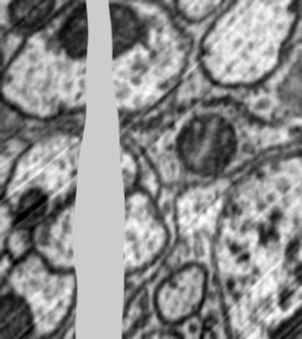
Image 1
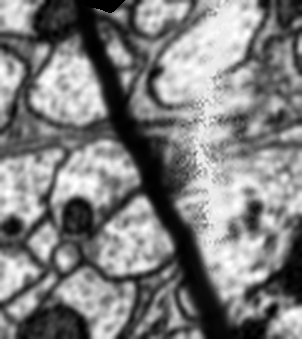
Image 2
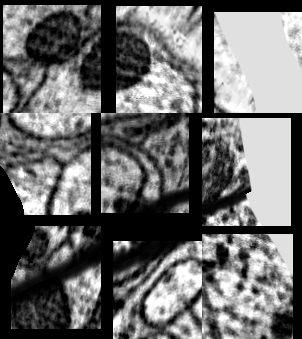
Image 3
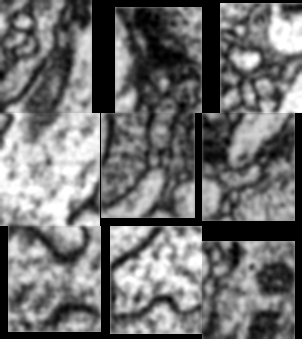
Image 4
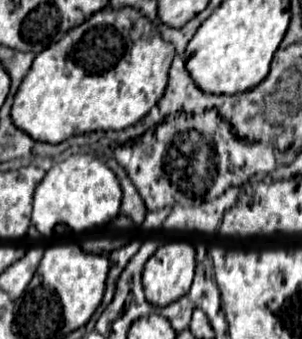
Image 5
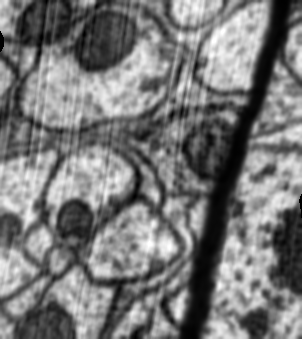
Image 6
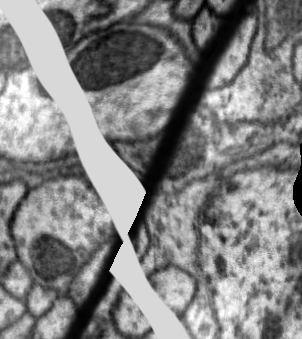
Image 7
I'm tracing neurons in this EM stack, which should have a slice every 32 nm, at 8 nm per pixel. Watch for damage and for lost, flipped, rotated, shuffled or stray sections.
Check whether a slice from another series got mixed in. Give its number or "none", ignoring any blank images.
4

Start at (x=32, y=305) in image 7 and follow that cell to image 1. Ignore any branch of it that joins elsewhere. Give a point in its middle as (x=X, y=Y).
(x=20, y=243)

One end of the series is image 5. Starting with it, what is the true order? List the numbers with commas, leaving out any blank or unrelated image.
5, 1, 2, 6, 3, 7

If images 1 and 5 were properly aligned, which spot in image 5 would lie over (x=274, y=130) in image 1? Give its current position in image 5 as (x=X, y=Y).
(x=258, y=150)

